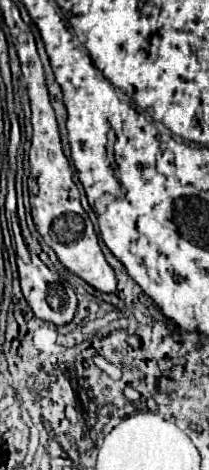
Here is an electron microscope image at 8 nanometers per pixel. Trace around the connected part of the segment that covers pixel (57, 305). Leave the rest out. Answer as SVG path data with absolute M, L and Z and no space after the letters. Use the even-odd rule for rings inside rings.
M30 254L30 262L28 264L22 262L22 260L18 262L18 278L20 278L22 294L24 294L26 302L30 304L30 308L32 308L36 318L52 322L56 326L64 326L74 318L76 304L78 304L74 290L70 288L70 284L66 280L60 278L58 272L52 272L36 254Z

